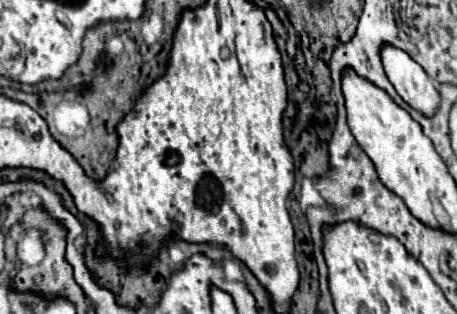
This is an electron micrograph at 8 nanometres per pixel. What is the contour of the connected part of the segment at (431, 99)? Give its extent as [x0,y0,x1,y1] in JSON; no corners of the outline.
[381,45,437,115]

